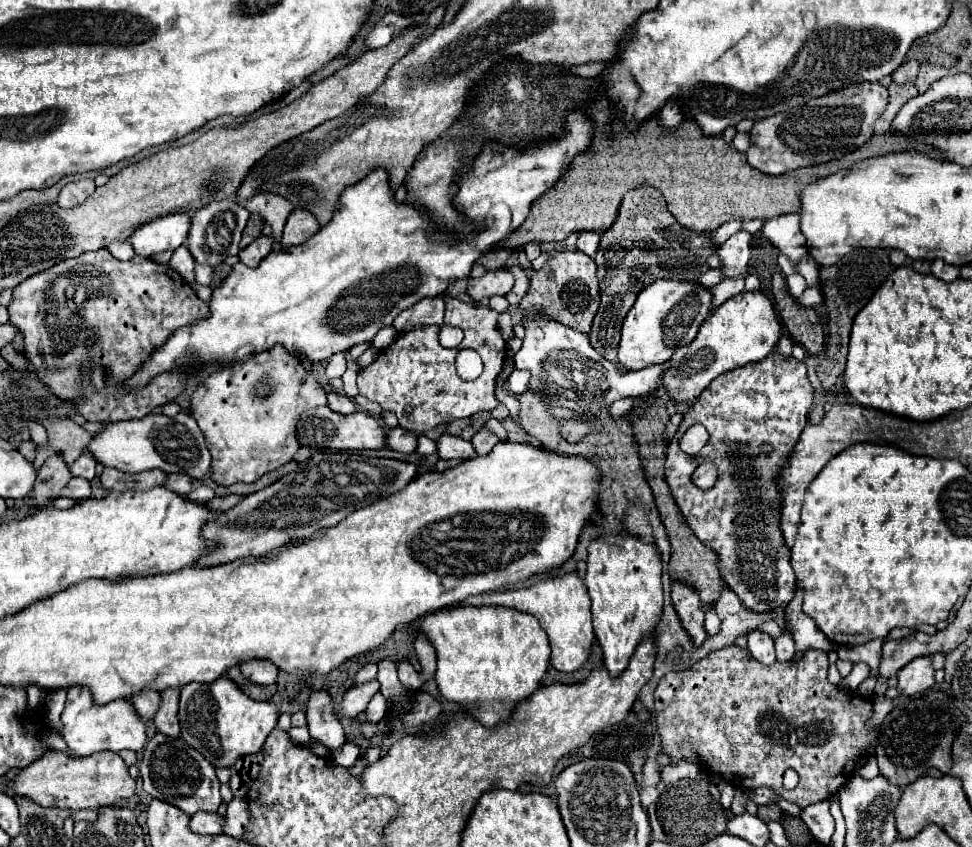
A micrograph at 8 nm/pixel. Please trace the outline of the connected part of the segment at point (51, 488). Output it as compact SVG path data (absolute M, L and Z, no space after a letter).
M50 457L38 471L32 505L40 505L40 503L50 505L50 499L56 497L70 479L72 475L68 471L68 465L60 457Z

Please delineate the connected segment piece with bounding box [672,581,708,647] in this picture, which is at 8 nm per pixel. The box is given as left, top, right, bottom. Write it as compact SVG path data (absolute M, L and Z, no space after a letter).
M672 583L672 605L680 617L684 631L690 635L694 647L700 647L708 637L704 631L704 607L700 605L700 597L686 583Z

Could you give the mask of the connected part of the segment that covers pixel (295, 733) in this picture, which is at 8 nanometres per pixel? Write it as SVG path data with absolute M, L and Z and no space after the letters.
M307 726L293 727L288 730L288 735L290 735L292 742L296 744L305 744L312 741L312 738L310 736L309 729Z

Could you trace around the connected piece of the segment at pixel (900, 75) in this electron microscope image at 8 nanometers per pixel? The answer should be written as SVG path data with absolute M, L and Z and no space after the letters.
M910 59L910 61L904 61L894 73L892 73L892 79L896 83L906 83L906 81L914 81L916 75L918 75L918 61L916 59Z

